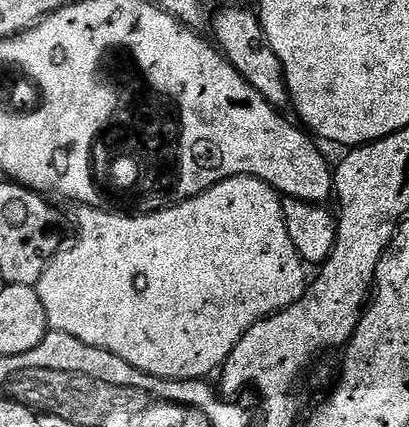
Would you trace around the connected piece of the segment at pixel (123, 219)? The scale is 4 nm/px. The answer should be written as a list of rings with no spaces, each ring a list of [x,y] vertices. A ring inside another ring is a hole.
[[[236,176],[220,180],[203,194],[182,204],[176,204],[173,208],[164,208],[162,212],[118,214],[113,210],[78,207],[77,241],[74,242],[73,248],[66,247],[58,251],[49,261],[40,282],[35,285],[43,302],[43,310],[49,319],[50,329],[71,334],[83,343],[90,344],[92,348],[107,350],[141,372],[147,373],[148,376],[157,376],[160,380],[199,380],[208,377],[208,372],[216,373],[231,354],[231,350],[235,350],[239,338],[243,338],[248,328],[255,326],[266,316],[273,315],[274,312],[291,307],[304,294],[307,287],[307,279],[305,280],[307,268],[299,250],[295,250],[295,242],[291,242],[291,234],[287,234],[282,203],[282,197],[267,182],[250,176]]]

